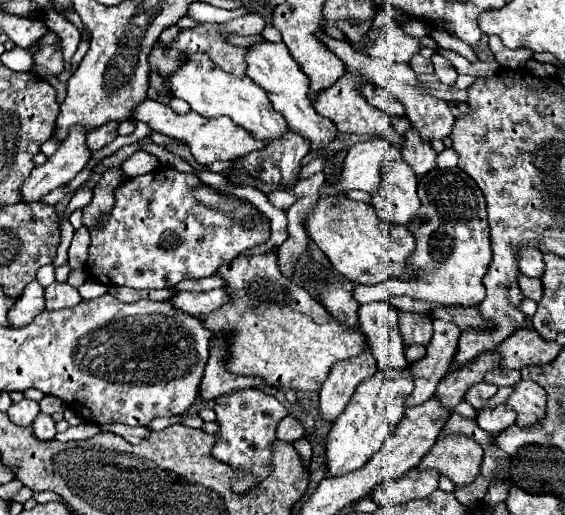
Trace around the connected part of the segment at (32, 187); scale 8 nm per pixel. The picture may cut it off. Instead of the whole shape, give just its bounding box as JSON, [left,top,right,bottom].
[21,128,91,202]

